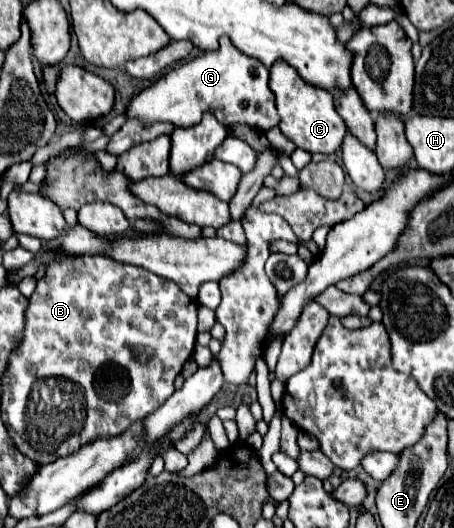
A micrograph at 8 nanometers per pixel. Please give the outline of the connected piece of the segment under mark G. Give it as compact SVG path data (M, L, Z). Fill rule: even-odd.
M222 38L218 50L206 52L176 70L170 70L158 82L136 94L126 106L126 118L138 120L142 126L170 122L174 128L188 128L198 124L204 112L216 116L224 126L248 124L262 132L280 122L268 88L268 70L260 60L236 50L228 38Z

